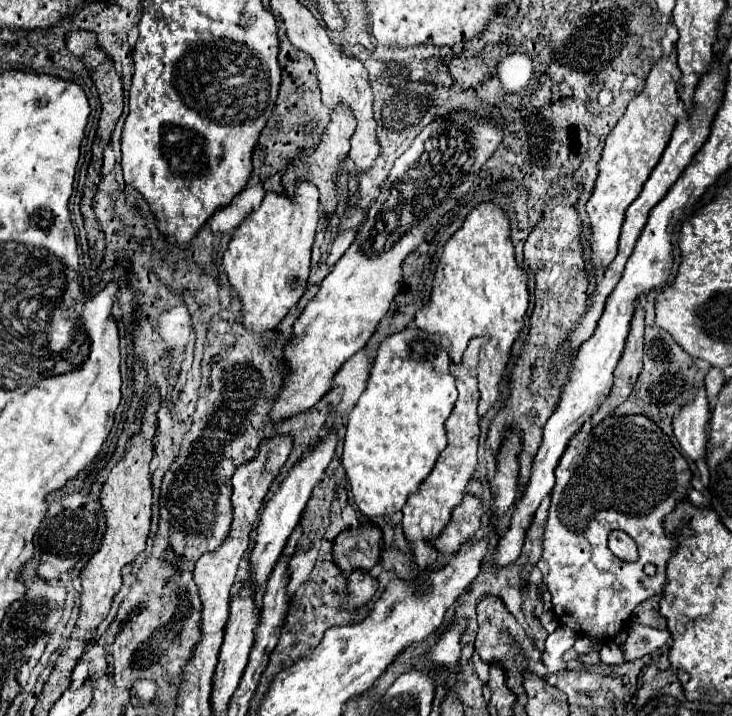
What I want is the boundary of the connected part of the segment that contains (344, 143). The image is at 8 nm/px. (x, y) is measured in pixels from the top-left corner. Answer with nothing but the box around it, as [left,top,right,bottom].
[283,106,355,218]

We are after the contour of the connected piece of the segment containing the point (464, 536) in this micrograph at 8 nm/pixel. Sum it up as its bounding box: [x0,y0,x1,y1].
[431,494,485,554]

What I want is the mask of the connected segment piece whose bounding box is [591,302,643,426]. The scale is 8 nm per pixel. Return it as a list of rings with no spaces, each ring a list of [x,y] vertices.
[[[637,302],[635,316],[631,320],[631,332],[629,332],[623,356],[615,368],[611,394],[601,404],[597,414],[591,418],[593,426],[597,426],[599,420],[605,420],[607,416],[611,416],[615,408],[629,398],[629,392],[633,390],[633,384],[637,382],[637,376],[641,372],[641,356],[643,356],[643,308]]]

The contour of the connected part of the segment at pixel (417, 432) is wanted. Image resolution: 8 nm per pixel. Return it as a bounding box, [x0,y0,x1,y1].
[341,328,457,518]

